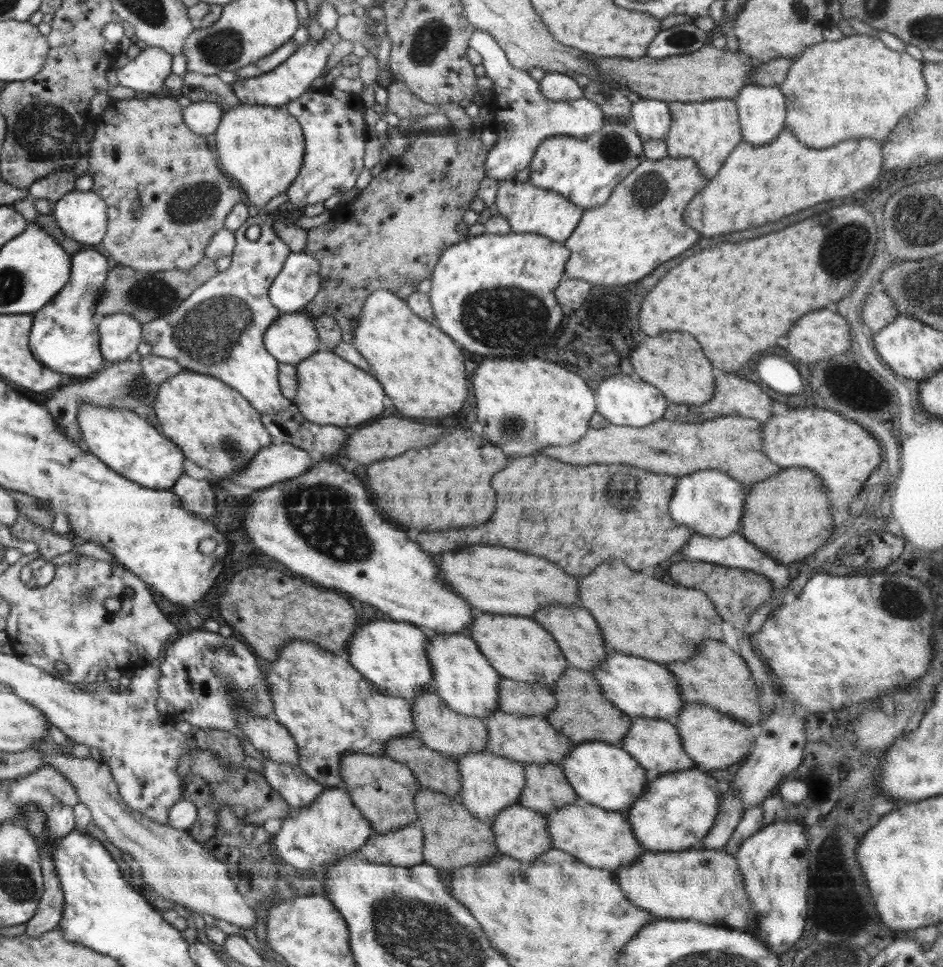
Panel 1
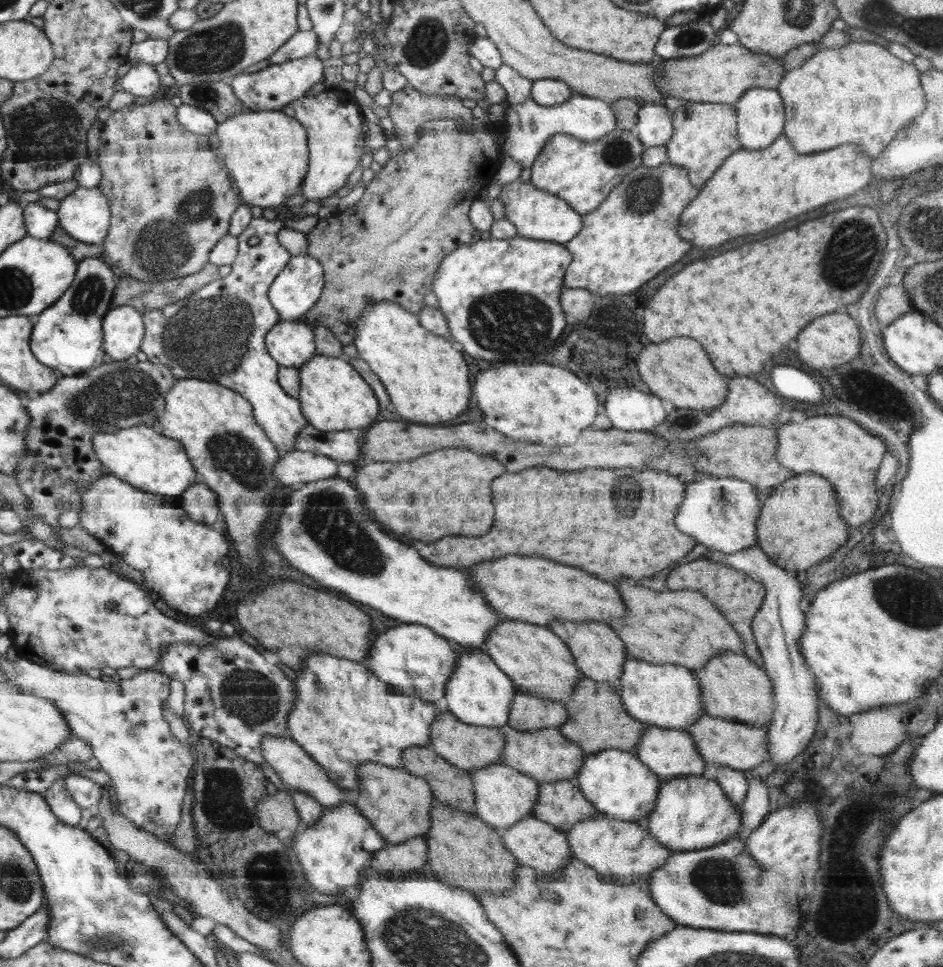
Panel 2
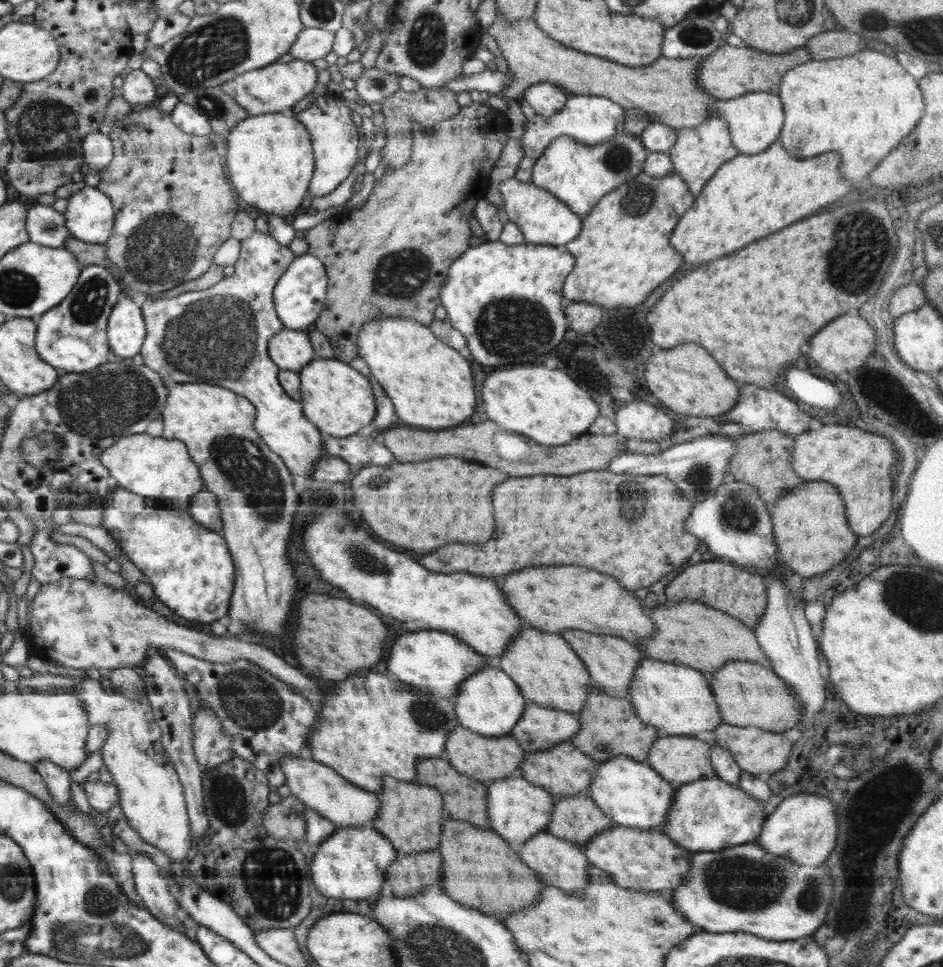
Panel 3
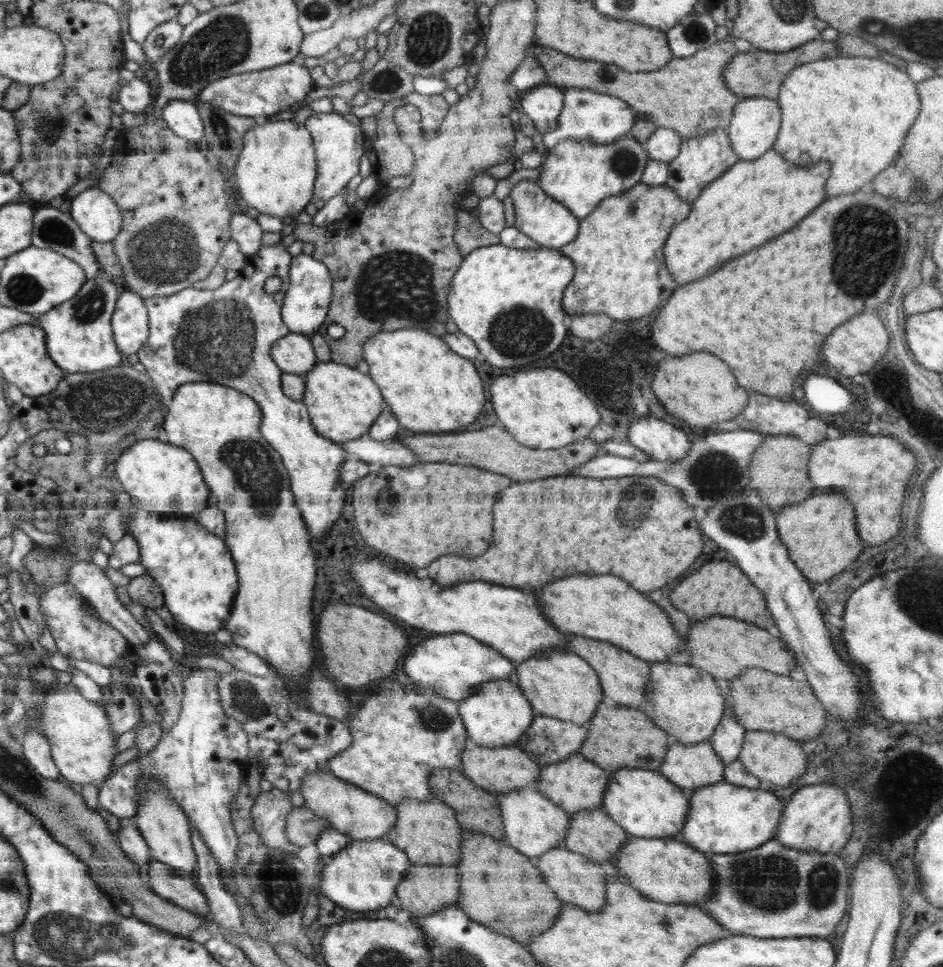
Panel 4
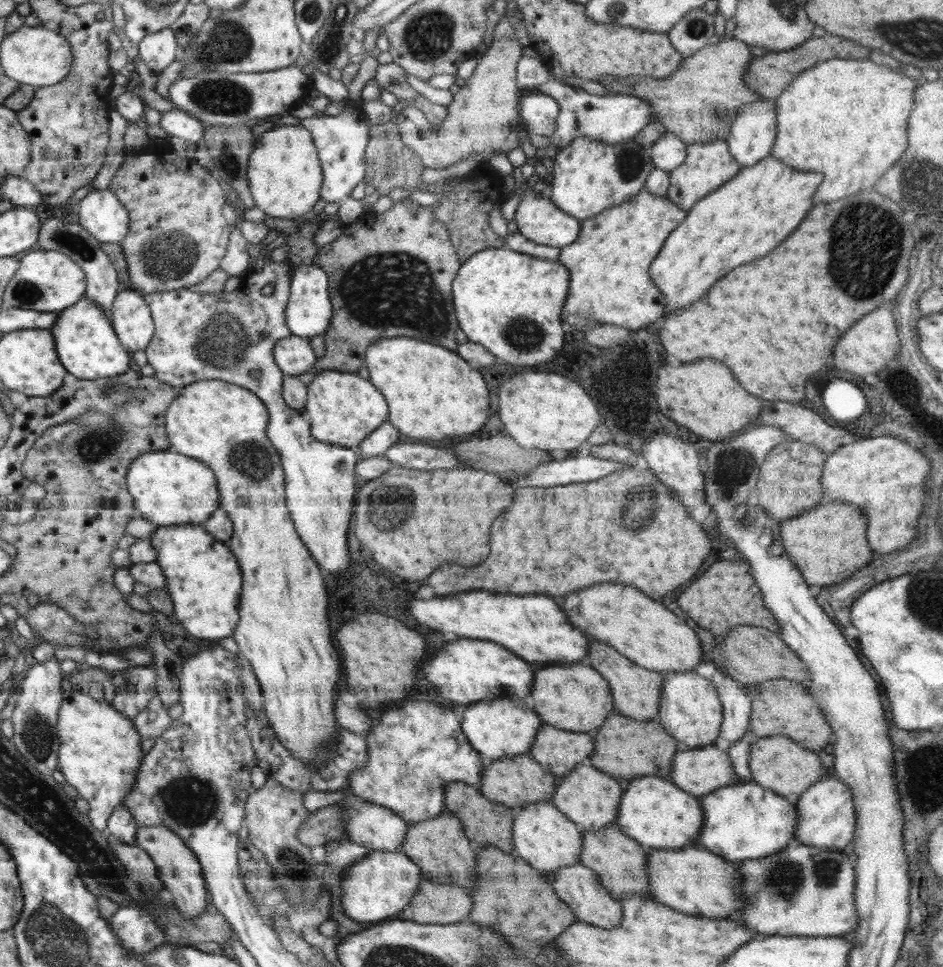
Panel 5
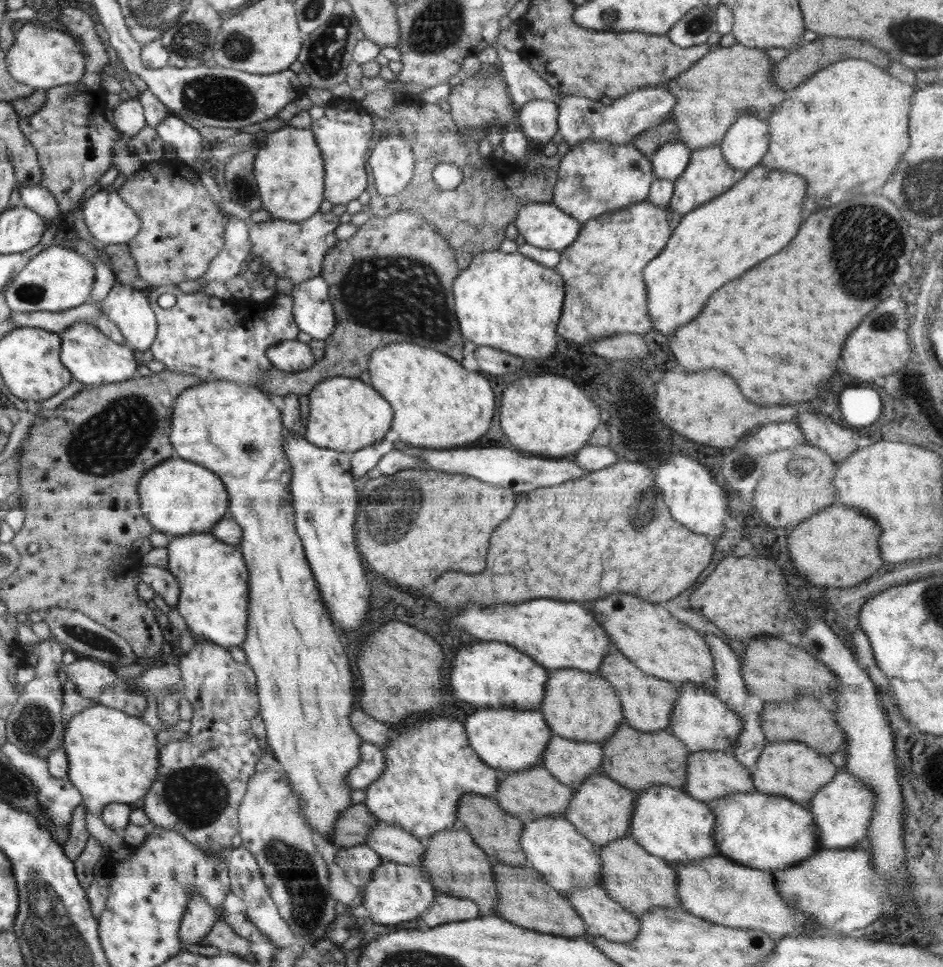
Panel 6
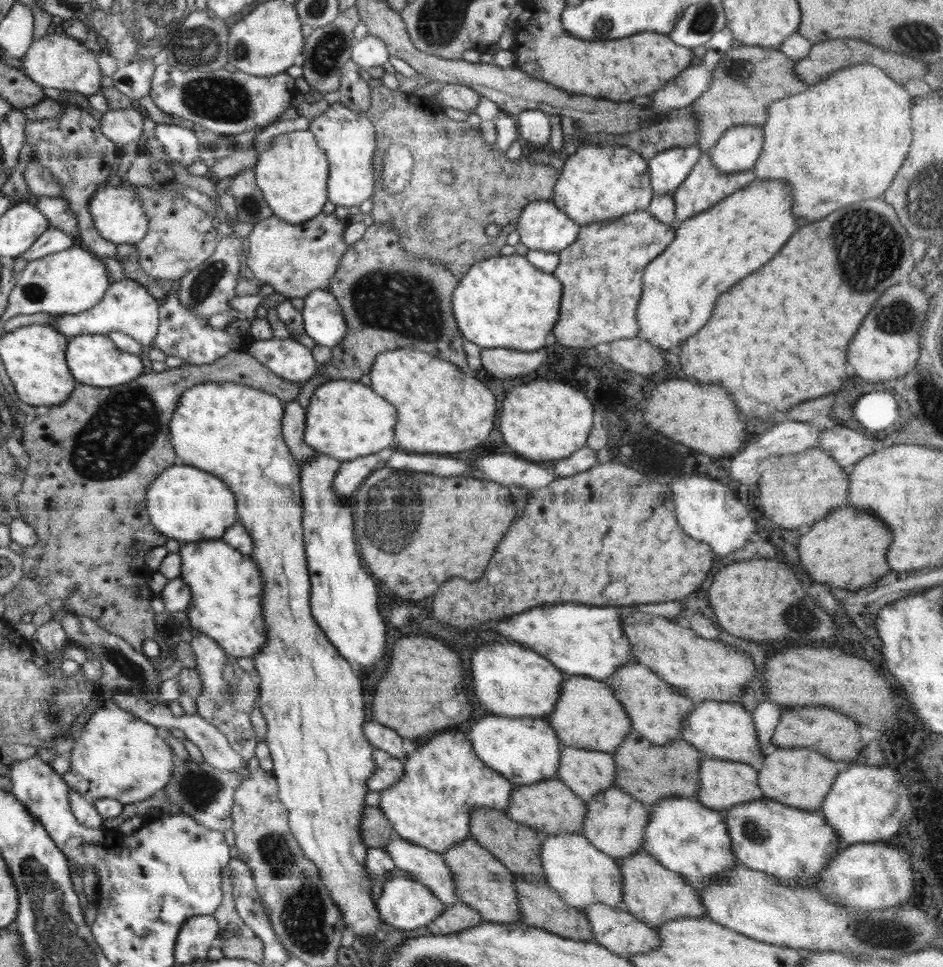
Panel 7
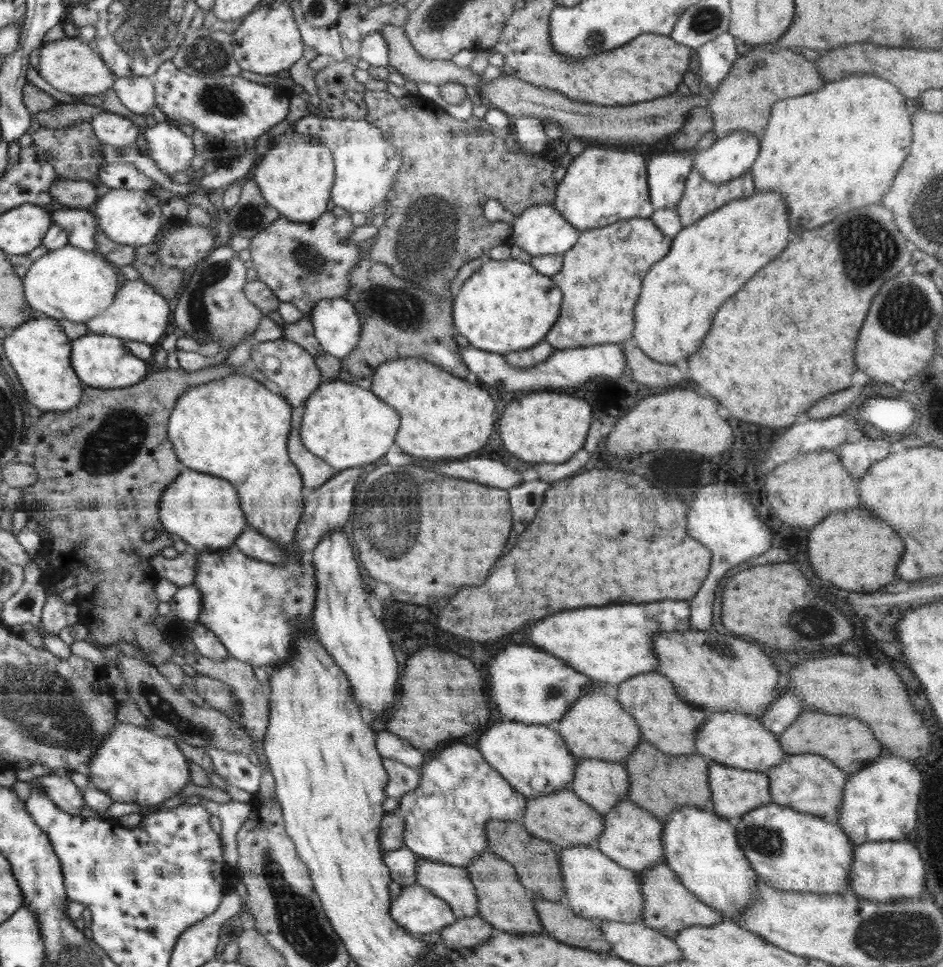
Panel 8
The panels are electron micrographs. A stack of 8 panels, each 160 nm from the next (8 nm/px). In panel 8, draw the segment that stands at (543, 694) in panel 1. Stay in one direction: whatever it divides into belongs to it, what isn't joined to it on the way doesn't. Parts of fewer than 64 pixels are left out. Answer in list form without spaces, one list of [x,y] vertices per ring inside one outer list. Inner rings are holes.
[[[576,758],[570,789],[602,816],[627,799],[629,776],[624,764],[593,758]]]

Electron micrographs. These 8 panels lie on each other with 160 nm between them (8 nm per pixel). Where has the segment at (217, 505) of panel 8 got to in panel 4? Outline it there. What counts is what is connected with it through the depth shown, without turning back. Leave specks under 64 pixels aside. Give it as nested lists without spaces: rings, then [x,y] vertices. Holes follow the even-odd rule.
[[[148,438],[137,441],[117,457],[115,474],[121,490],[128,492],[136,506],[166,518],[193,518],[204,510],[210,495],[198,464],[185,448]]]

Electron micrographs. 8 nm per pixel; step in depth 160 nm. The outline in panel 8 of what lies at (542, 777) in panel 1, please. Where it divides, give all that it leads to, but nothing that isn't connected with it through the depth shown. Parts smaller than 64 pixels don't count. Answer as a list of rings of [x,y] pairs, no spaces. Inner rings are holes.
[[[664,862],[653,864],[650,868],[637,874],[643,894],[643,915],[641,921],[646,927],[660,931],[664,936],[674,939],[683,929],[689,926],[712,926],[724,920],[716,909],[696,898],[678,878],[678,875]]]

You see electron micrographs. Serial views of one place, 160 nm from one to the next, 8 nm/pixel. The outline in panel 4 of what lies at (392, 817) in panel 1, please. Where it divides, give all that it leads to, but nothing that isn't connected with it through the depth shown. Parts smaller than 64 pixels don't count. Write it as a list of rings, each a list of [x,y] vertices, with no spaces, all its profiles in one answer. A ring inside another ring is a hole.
[[[434,798],[428,801],[404,799],[394,808],[397,819],[385,838],[403,850],[412,864],[453,867],[459,864],[463,831],[454,816],[453,808]]]

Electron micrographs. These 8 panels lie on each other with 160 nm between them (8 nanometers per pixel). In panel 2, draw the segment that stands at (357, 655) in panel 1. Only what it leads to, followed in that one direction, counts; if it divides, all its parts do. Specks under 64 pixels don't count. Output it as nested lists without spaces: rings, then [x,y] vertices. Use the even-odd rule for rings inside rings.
[[[402,624],[396,628],[386,630],[386,634],[378,636],[369,647],[370,662],[368,670],[374,673],[382,682],[395,692],[407,695],[418,694],[424,701],[441,704],[446,692],[446,683],[450,680],[451,673],[458,663],[457,646],[449,639],[440,636],[431,628],[421,624]],[[419,676],[428,676],[432,679],[430,692],[420,692],[414,686],[414,680]]]

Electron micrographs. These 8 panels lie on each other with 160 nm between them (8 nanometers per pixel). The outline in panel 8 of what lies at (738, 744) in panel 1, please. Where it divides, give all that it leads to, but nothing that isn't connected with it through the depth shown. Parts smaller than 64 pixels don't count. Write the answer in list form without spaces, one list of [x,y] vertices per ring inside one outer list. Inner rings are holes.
[[[817,754],[786,755],[778,765],[767,772],[771,801],[798,812],[808,812],[828,822],[839,822],[839,805],[846,784],[847,772],[838,768],[831,760]]]

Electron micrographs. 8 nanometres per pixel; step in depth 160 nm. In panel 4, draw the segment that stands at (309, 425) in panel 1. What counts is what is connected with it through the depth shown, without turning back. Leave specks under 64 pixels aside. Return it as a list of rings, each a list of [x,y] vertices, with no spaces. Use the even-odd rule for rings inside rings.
[[[364,434],[340,445],[351,458],[368,464],[380,464],[382,467],[418,464],[418,458],[414,456],[414,452],[410,452],[404,444],[396,442],[396,439],[374,440],[370,435]]]

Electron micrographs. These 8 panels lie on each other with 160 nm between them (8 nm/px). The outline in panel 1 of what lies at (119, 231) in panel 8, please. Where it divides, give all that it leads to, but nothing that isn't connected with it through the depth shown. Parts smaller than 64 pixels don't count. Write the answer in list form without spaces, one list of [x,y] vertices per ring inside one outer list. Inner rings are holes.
[[[74,189],[57,200],[54,216],[68,238],[98,244],[105,237],[108,224],[107,206],[94,191]]]

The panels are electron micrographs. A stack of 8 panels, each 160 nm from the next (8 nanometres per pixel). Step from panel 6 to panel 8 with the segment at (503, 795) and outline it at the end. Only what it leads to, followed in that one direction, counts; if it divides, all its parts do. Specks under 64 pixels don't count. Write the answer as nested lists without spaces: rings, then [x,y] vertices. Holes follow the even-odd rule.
[[[570,788],[526,801],[526,808],[520,822],[532,836],[551,843],[555,848],[575,844],[586,844],[592,847],[596,845],[596,840],[603,833],[603,816],[580,800]]]

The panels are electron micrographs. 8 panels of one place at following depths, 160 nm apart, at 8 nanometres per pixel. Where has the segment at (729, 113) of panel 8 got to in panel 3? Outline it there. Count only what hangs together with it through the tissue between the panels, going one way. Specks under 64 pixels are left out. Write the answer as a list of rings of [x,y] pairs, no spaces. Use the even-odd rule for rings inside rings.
[[[497,14],[494,20],[490,32],[508,64],[508,70],[514,75],[509,87],[500,91],[503,101],[507,103],[520,100],[530,85],[546,81],[560,86],[570,95],[603,96],[625,110],[640,108],[649,115],[649,121],[668,125],[674,130],[696,128],[714,113],[712,105],[717,100],[703,91],[697,79],[696,72],[702,65],[702,57],[660,57],[646,67],[632,68],[562,45],[542,32],[532,16],[509,22]]]

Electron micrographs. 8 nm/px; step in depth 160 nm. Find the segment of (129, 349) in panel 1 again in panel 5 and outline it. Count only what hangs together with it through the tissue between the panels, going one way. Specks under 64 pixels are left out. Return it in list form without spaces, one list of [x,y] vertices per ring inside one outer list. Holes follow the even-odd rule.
[[[134,288],[115,296],[110,318],[122,344],[131,351],[148,347],[156,334],[152,309],[144,295]]]

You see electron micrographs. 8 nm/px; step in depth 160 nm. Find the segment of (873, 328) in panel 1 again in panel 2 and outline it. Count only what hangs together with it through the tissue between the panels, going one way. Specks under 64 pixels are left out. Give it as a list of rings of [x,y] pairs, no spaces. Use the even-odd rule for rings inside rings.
[[[891,285],[880,290],[874,314],[878,319],[880,328],[884,328],[903,314],[914,310],[907,290],[902,286]]]

